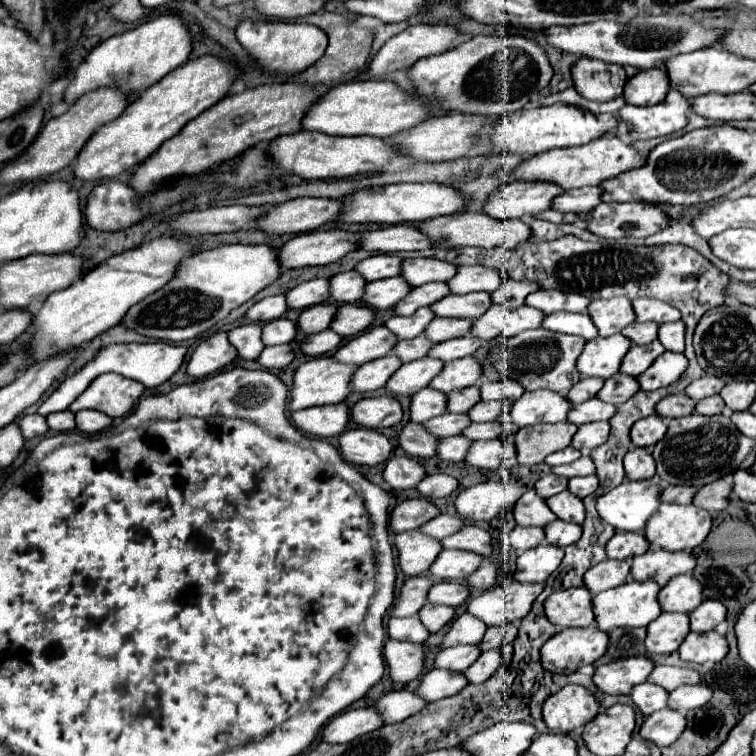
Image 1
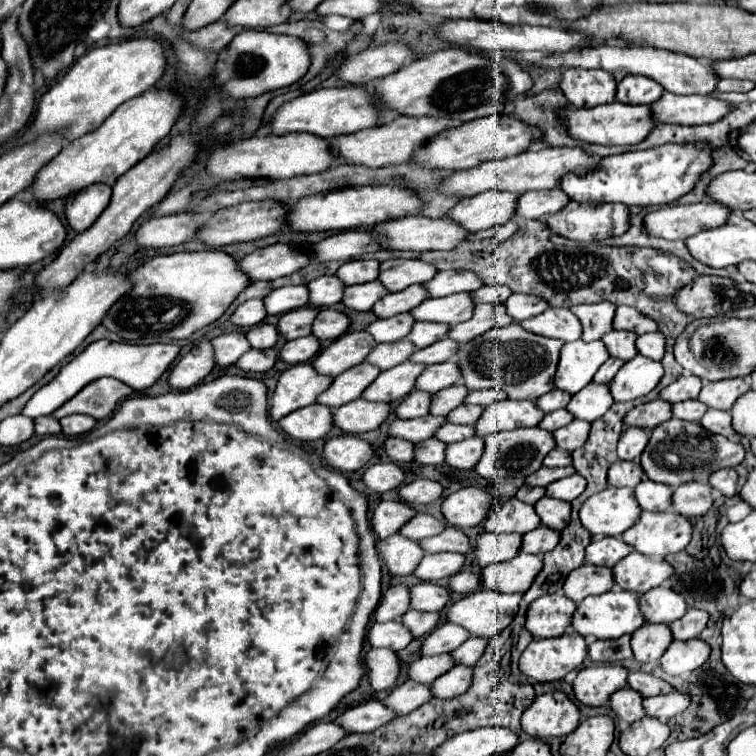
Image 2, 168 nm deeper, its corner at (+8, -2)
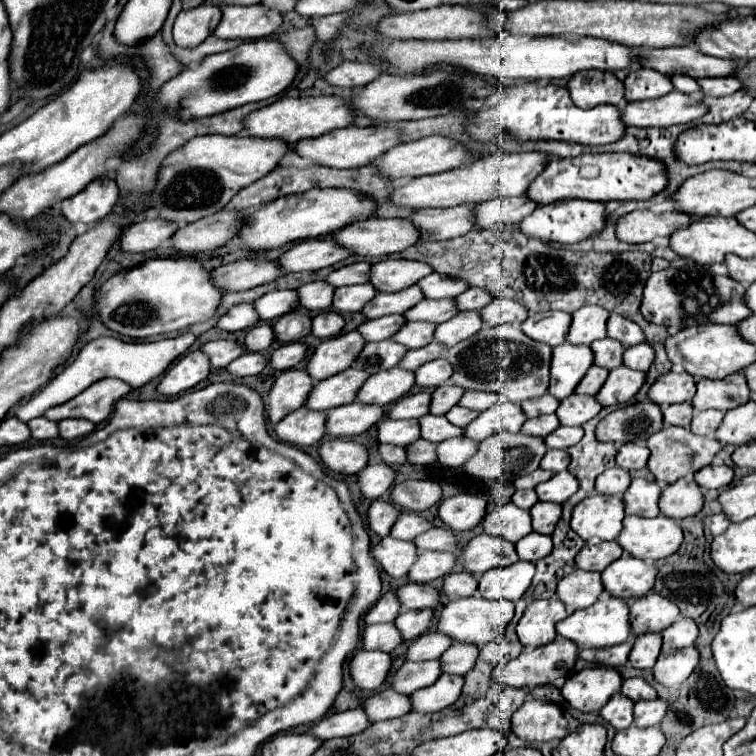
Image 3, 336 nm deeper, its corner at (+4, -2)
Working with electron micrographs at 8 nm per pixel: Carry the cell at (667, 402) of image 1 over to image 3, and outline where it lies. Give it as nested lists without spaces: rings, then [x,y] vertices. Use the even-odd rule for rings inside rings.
[[[630,403],[612,411],[598,423],[596,439],[614,443],[616,447],[624,443],[644,445],[646,439],[662,427],[662,411],[656,403]]]

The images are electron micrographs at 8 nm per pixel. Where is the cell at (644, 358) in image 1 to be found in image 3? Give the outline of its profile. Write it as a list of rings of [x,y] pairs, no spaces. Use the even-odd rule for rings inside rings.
[[[590,367],[586,371],[586,375],[582,377],[582,381],[578,383],[578,387],[574,389],[574,393],[582,393],[582,395],[596,395],[602,387],[602,383],[606,381],[608,371],[600,369],[600,367]]]

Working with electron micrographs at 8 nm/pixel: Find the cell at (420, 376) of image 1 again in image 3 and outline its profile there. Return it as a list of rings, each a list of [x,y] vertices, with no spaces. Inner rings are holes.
[[[394,367],[390,371],[382,371],[378,375],[372,375],[366,379],[366,383],[358,391],[360,403],[372,403],[372,405],[388,405],[406,395],[414,385],[414,373],[402,371],[400,367]]]

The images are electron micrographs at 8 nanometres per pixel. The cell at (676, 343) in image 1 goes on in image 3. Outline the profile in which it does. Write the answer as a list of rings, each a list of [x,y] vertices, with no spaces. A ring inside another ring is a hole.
[[[640,343],[634,347],[628,347],[622,355],[622,365],[636,369],[636,371],[648,371],[650,359],[654,359],[654,351],[650,351],[650,343]]]

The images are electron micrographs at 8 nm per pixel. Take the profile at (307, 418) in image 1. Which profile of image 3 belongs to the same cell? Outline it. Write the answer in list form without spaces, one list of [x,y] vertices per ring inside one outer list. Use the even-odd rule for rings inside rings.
[[[300,407],[282,419],[274,427],[274,433],[280,441],[292,445],[314,445],[326,433],[326,415],[322,411],[310,411],[308,407]]]

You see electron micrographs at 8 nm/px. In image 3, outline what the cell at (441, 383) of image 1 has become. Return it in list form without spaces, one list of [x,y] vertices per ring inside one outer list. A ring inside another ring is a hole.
[[[434,359],[424,363],[422,367],[418,367],[414,371],[416,375],[416,385],[420,387],[440,387],[442,383],[446,383],[452,375],[452,367],[446,359]]]

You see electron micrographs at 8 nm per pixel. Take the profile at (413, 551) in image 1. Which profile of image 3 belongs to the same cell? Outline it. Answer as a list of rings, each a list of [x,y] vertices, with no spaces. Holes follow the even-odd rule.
[[[382,537],[380,543],[372,549],[372,557],[390,577],[406,577],[414,559],[418,557],[414,543],[400,541],[394,537]]]

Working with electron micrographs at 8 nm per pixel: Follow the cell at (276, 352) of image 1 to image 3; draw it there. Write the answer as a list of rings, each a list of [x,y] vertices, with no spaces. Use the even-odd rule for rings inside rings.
[[[244,353],[238,359],[234,359],[226,367],[226,371],[232,377],[250,377],[250,375],[258,375],[264,367],[266,367],[266,359],[262,353]]]

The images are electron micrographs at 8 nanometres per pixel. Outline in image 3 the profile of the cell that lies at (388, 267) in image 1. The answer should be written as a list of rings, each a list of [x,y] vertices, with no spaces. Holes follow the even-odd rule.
[[[360,261],[360,263],[352,263],[352,265],[346,265],[346,267],[340,267],[336,271],[332,271],[326,281],[332,285],[332,287],[344,287],[344,285],[338,285],[338,281],[368,281],[370,277],[370,265],[366,261]]]

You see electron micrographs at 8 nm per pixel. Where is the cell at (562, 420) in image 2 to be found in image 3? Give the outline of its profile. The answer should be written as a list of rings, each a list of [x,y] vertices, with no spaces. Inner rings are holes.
[[[552,413],[552,415],[540,415],[540,417],[534,417],[534,419],[528,419],[520,433],[524,435],[534,435],[534,437],[546,437],[550,435],[554,429],[558,429],[560,423],[558,423],[558,417]]]

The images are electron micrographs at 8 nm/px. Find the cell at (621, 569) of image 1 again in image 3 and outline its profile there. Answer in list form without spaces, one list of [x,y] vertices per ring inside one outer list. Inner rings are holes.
[[[576,569],[558,583],[556,591],[558,591],[558,599],[566,605],[568,615],[578,609],[586,609],[592,603],[596,603],[598,595],[602,593],[600,573]]]

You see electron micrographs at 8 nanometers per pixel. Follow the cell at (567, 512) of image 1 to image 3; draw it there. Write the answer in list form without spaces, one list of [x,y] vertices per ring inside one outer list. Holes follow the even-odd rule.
[[[538,501],[530,509],[532,529],[540,535],[550,535],[550,531],[554,531],[554,523],[558,523],[558,515],[562,515],[562,507],[558,503]]]

